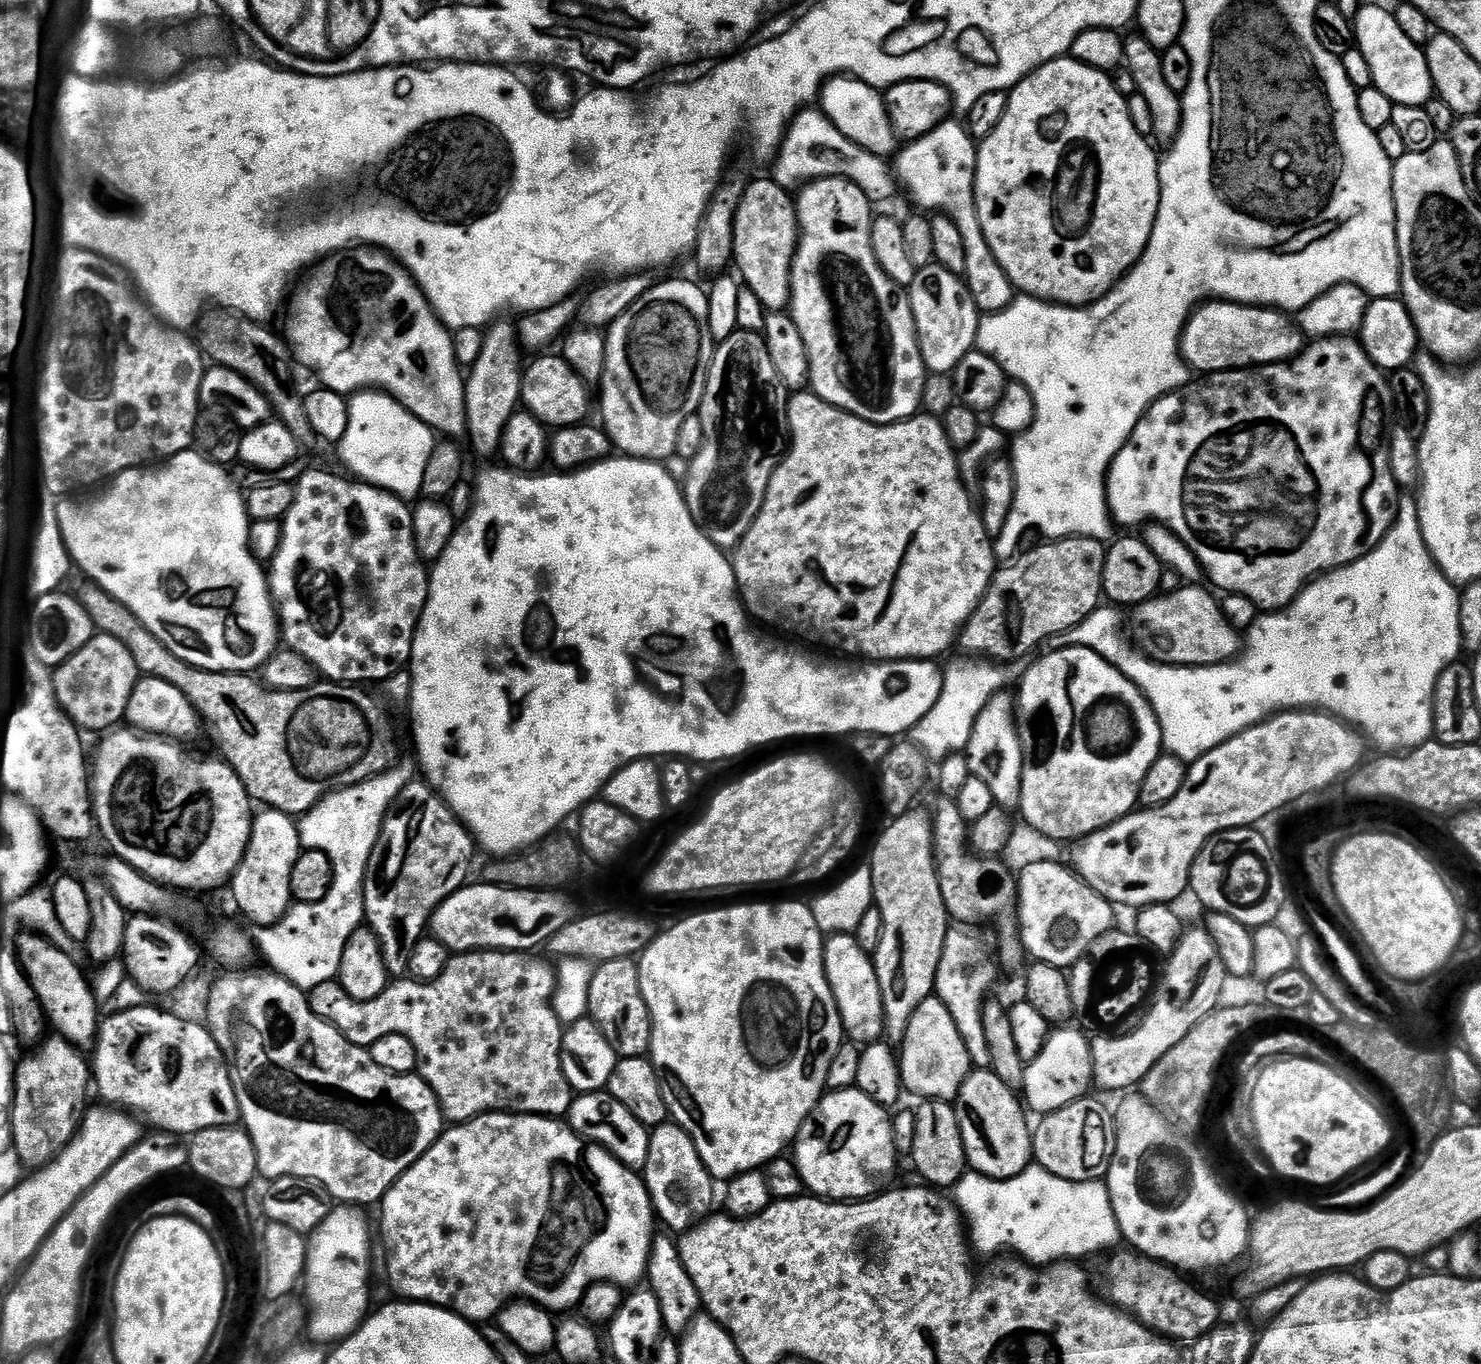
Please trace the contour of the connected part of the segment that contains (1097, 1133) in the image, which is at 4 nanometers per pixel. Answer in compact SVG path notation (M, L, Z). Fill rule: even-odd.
M1091 1095L1070 1102L1058 1110L1047 1113L1040 1125L1035 1125L1032 1134L1032 1154L1035 1163L1050 1174L1067 1180L1095 1180L1105 1171L1106 1157L1110 1152L1110 1112L1104 1109L1100 1100L1092 1100Z

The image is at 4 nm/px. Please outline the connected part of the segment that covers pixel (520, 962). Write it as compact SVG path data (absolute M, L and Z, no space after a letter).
M472 951L463 954L456 954L444 965L443 972L431 982L421 982L419 979L396 980L389 983L392 992L388 990L388 1024L392 1028L408 1028L408 1024L416 1024L416 1012L420 1012L420 1000L424 1000L424 1044L428 1044L428 1056L436 1060L436 1087L433 1092L436 1093L440 1107L447 1119L452 1122L463 1122L472 1120L475 1116L482 1116L485 1112L494 1112L497 1110L512 1110L517 1106L515 1104L524 1104L523 1111L528 1114L539 1114L541 1116L550 1116L553 1118L567 1117L568 1111L572 1108L574 1099L574 1084L564 1073L564 1060L566 1053L564 1051L565 1025L561 1024L560 1018L554 1007L554 997L556 994L556 973L555 967L551 968L544 960L539 960L536 954L526 952L497 952L497 951Z

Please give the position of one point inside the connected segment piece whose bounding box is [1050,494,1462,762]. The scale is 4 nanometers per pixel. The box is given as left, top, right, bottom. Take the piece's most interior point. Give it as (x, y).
(1367, 642)

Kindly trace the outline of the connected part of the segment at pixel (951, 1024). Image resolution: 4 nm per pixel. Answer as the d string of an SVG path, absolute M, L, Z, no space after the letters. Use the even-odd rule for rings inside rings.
M935 994L928 996L926 1002L914 1010L914 1018L910 1018L910 1026L906 1028L904 1042L898 1050L898 1059L900 1079L909 1093L917 1092L920 1098L949 1102L959 1096L960 1087L974 1068L950 1010Z

